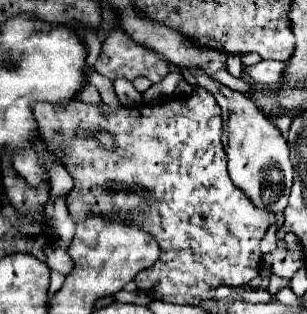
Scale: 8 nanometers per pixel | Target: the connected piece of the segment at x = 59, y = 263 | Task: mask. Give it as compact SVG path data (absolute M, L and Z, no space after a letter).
M52 248L52 250L46 250L44 254L46 254L46 264L48 264L50 270L58 270L60 274L72 272L72 260L70 260L66 250Z

